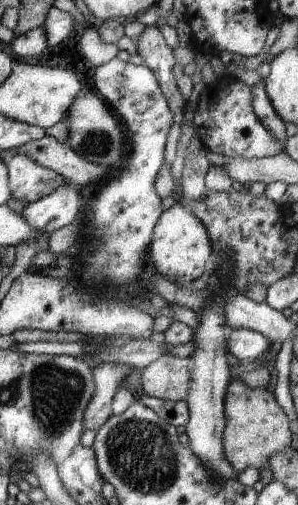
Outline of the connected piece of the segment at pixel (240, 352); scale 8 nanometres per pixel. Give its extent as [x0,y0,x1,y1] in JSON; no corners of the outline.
[228,328,271,362]

